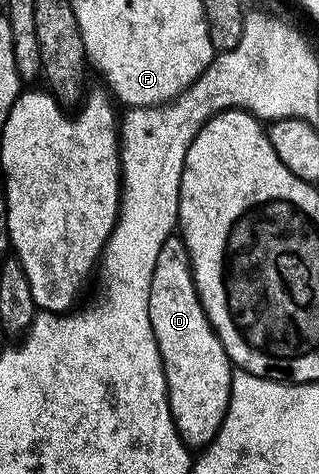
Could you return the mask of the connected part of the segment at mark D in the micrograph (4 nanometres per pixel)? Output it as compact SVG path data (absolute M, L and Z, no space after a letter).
M181 236L170 237L168 243L164 243L164 247L160 250L156 262L156 275L152 275L150 314L152 315L152 331L156 331L156 339L164 363L164 375L170 396L170 410L182 440L190 447L211 445L221 431L224 419L228 415L236 369L229 355L224 351L224 343L220 343L208 315L204 311L202 300L198 294L198 284L194 281L194 268L190 262L190 252Z

